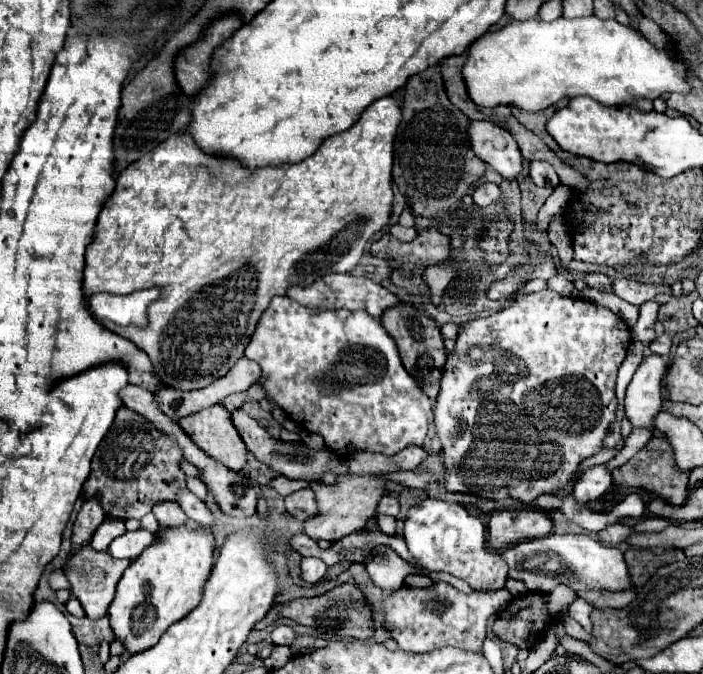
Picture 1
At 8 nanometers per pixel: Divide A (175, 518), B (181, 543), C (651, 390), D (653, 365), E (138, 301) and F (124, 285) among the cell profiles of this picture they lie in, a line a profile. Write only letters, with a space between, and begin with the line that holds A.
A
B
C D
E
F

